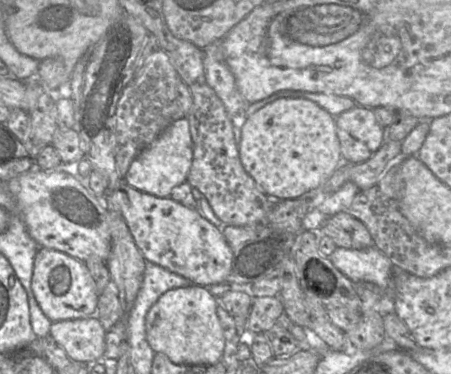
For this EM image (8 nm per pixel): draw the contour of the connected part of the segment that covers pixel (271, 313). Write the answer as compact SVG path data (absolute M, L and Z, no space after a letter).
M279 296L253 298L245 329L256 334L263 333L277 323L283 312L284 306Z

